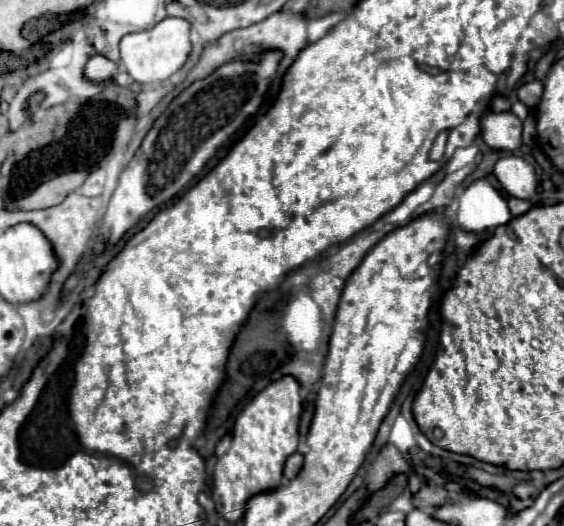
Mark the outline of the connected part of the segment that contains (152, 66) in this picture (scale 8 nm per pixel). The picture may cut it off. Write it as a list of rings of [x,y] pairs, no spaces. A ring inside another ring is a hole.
[[[165,18],[149,30],[141,30],[141,32],[123,36],[119,48],[121,48],[121,64],[125,66],[127,74],[135,82],[139,82],[139,84],[163,82],[185,64],[185,60],[191,52],[189,22],[185,22],[183,18]]]

